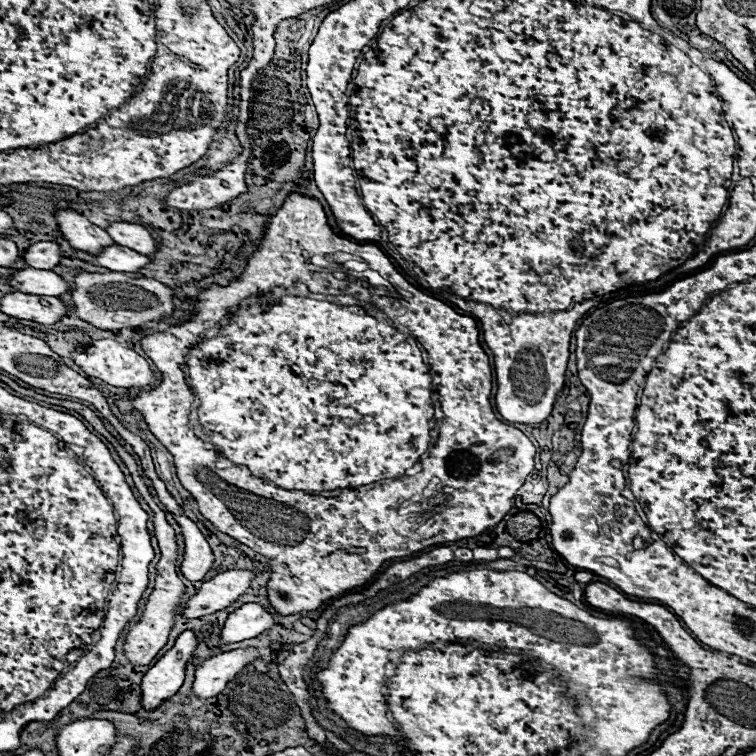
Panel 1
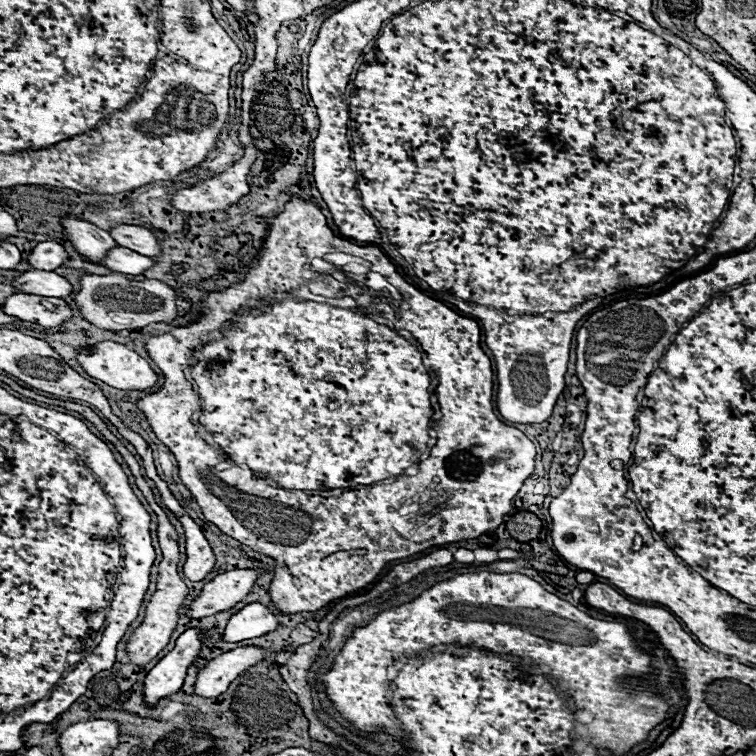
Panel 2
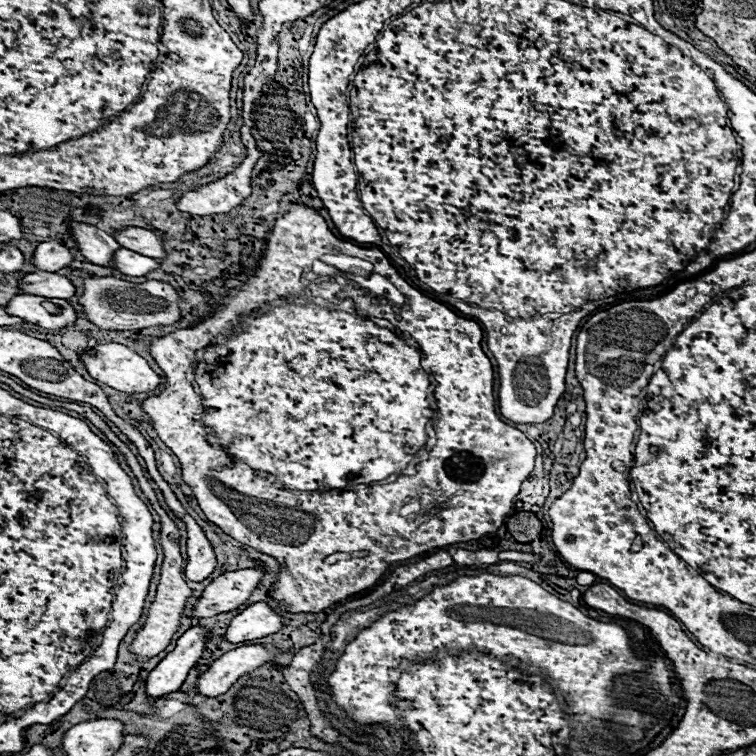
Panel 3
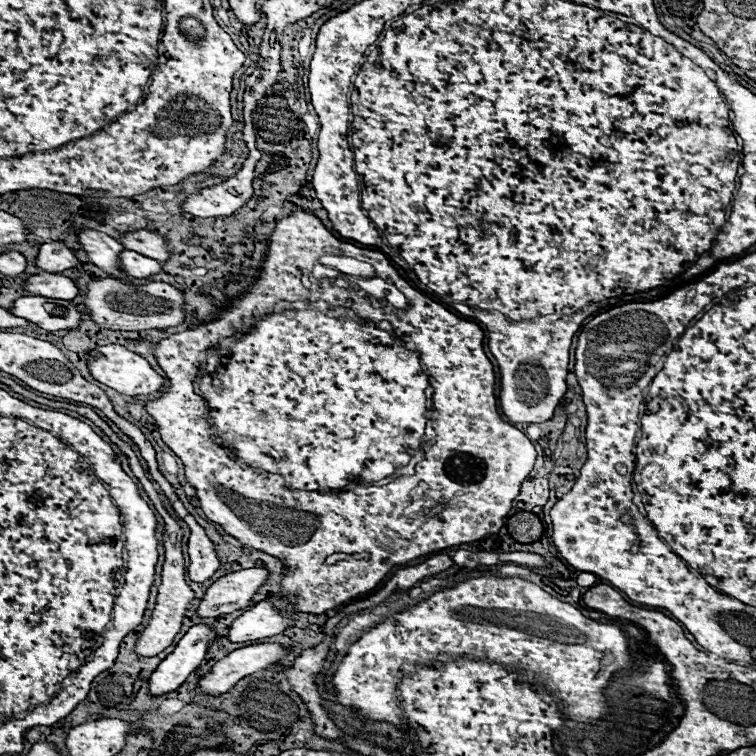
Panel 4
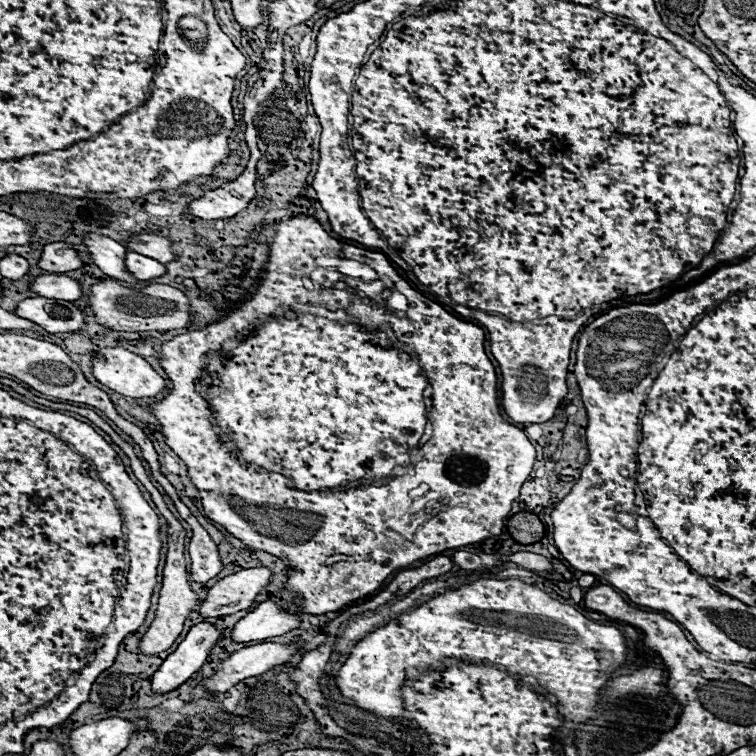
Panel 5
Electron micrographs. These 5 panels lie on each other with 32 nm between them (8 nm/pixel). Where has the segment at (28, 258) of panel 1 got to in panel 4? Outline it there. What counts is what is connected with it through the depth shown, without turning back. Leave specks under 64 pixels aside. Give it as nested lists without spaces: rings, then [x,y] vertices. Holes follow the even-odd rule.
[[[46,242],[40,246],[36,256],[36,266],[46,272],[62,272],[78,264],[76,256],[64,242]]]

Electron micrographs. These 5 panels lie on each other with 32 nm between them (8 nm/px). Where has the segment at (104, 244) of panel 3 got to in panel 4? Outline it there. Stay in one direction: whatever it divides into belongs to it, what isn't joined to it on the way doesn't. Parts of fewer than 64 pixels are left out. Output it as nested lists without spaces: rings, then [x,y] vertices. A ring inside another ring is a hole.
[[[82,228],[76,236],[78,236],[78,242],[92,264],[100,266],[102,270],[106,270],[114,278],[126,280],[126,274],[118,268],[118,256],[124,250],[124,246],[118,240],[110,238],[104,232],[92,230],[92,228]]]

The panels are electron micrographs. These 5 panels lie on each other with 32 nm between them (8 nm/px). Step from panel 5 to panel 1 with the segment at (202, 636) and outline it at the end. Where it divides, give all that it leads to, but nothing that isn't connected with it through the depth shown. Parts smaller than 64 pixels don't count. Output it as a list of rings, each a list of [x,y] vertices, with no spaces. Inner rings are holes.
[[[186,630],[178,636],[172,650],[168,650],[142,678],[142,698],[144,710],[156,710],[164,700],[174,696],[184,682],[184,666],[190,662],[196,650],[196,636]]]

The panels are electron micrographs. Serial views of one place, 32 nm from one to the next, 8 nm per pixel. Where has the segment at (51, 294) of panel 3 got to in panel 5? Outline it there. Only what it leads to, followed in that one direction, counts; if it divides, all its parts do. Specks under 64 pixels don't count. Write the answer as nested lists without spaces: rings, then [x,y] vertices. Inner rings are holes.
[[[42,274],[30,280],[30,292],[44,296],[44,298],[54,298],[54,300],[66,300],[74,302],[82,296],[82,288],[76,280],[64,276],[64,274]]]

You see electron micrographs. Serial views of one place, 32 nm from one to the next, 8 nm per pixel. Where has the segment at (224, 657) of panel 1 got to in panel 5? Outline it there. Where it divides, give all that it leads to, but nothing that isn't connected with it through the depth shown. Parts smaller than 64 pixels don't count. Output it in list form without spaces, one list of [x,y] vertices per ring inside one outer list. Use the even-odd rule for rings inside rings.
[[[262,642],[254,646],[246,646],[242,650],[236,650],[226,660],[222,660],[214,674],[206,680],[202,680],[202,686],[212,692],[228,692],[234,684],[238,684],[244,678],[258,676],[268,672],[274,666],[280,666],[290,660],[290,656],[300,650],[302,644],[276,644],[276,642]]]

